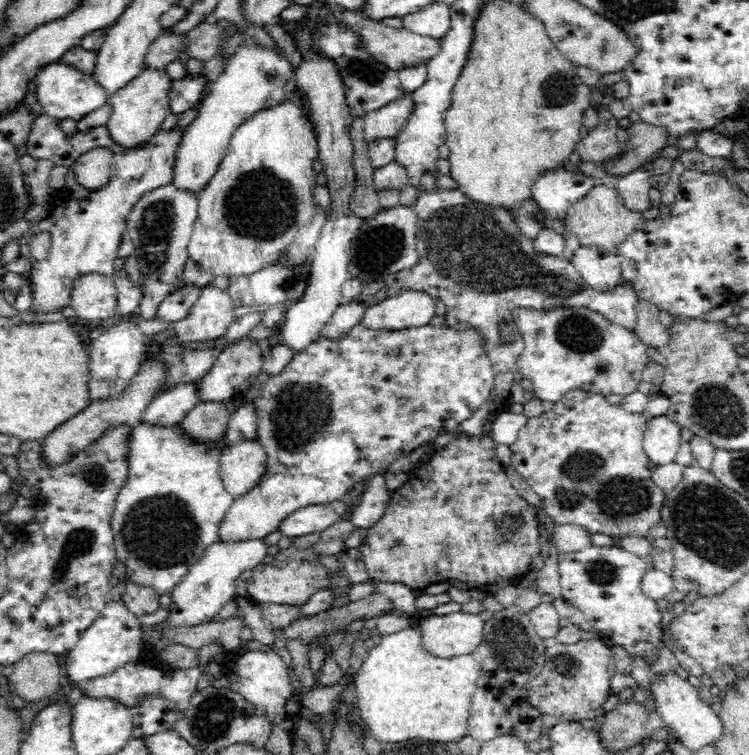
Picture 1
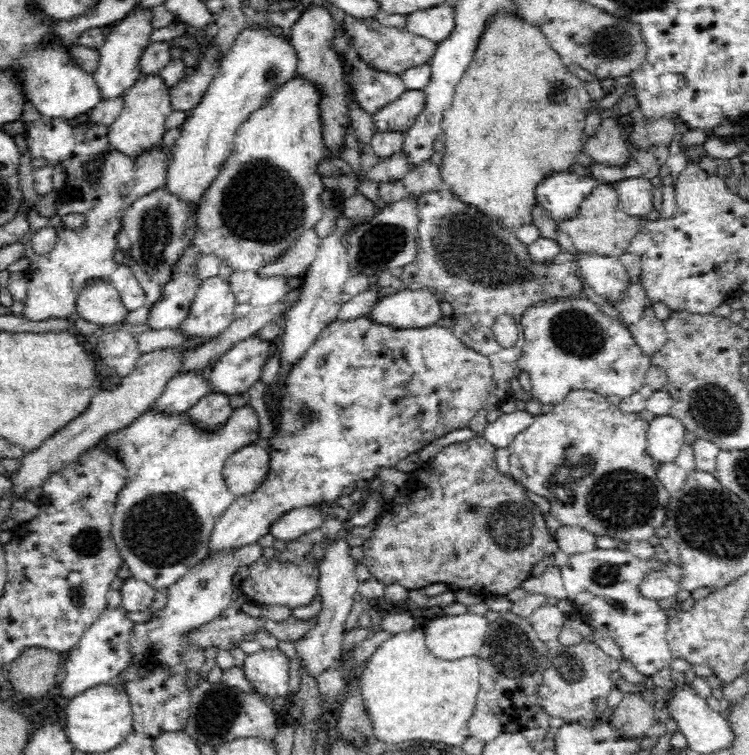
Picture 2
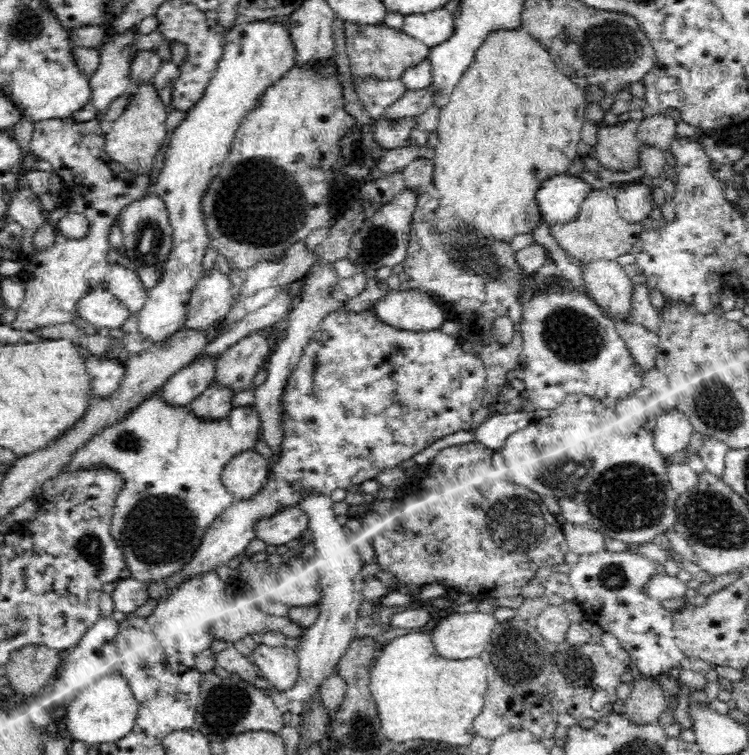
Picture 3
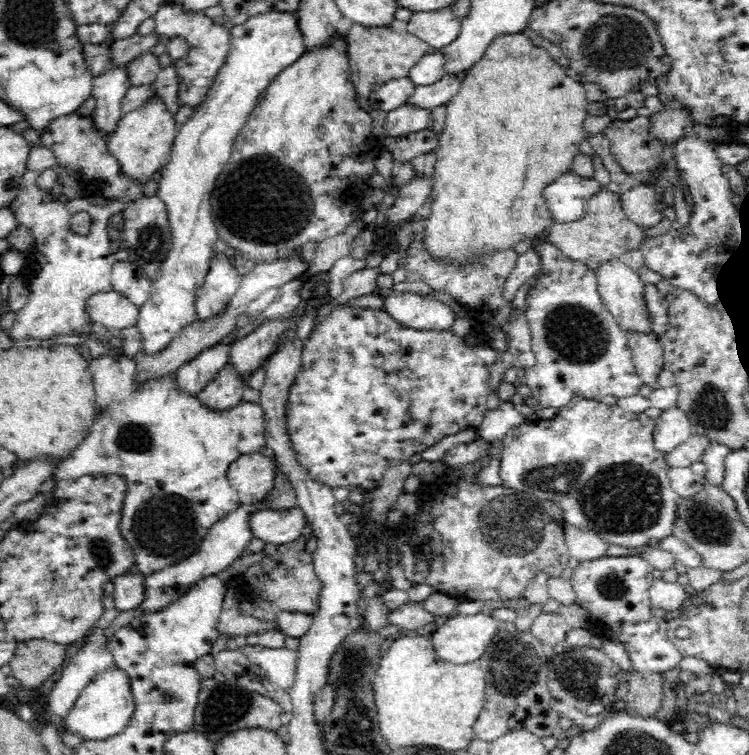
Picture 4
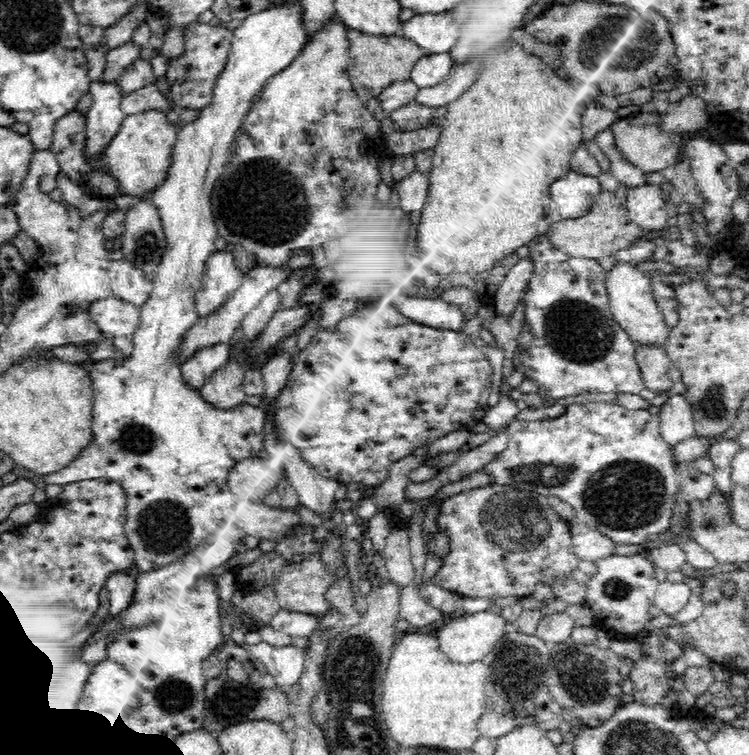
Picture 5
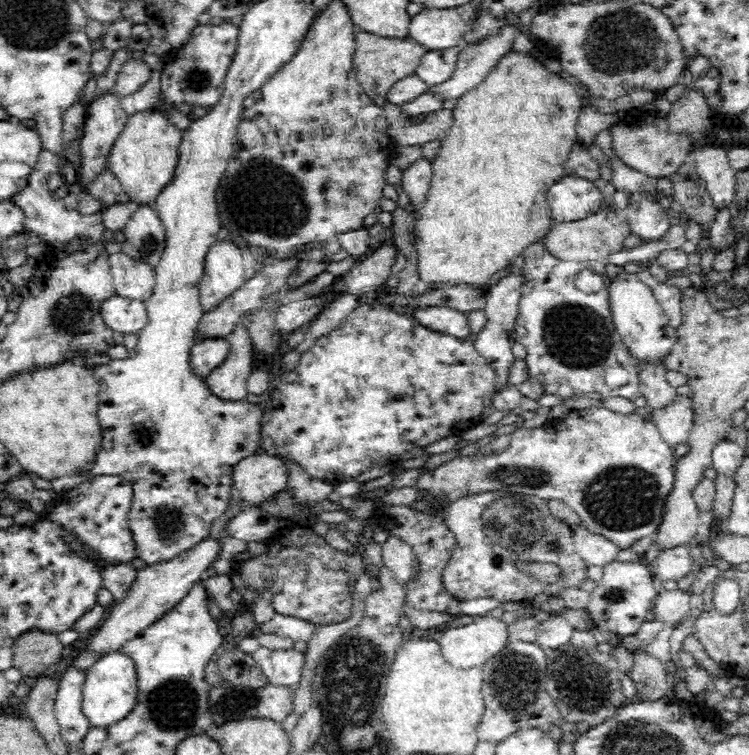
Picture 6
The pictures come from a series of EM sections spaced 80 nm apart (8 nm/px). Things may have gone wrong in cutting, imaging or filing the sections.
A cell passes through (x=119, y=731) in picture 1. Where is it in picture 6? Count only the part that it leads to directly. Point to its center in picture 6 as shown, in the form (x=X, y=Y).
(x=111, y=690)

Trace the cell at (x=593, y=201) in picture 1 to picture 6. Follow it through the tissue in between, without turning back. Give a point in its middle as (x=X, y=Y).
(x=592, y=240)

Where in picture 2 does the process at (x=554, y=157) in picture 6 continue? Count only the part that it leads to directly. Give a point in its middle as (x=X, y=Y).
(x=518, y=115)

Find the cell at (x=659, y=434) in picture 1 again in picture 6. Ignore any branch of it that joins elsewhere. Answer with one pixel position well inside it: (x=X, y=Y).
(x=675, y=422)

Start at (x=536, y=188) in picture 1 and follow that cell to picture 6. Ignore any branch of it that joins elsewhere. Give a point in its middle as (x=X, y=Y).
(x=571, y=198)

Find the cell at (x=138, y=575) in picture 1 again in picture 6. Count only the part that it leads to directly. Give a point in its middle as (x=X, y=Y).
(x=163, y=430)

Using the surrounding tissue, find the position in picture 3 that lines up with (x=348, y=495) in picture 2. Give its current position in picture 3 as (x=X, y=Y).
(x=344, y=497)

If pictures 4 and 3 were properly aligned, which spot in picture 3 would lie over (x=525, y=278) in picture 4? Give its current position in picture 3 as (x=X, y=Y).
(x=521, y=280)

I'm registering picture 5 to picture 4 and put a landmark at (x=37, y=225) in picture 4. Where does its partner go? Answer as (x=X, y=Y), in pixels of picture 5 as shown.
(x=35, y=228)

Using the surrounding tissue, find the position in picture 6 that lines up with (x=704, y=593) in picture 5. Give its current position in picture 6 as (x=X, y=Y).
(x=702, y=596)

